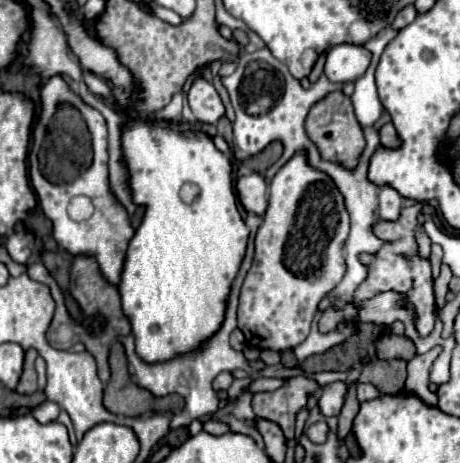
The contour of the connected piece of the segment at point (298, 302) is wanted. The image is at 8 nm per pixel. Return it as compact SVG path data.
M295 154L271 180L269 184L269 206L263 214L263 224L255 236L255 258L249 268L239 294L239 330L245 334L247 342L255 348L271 348L275 352L299 346L309 332L311 320L317 312L317 304L323 296L335 288L343 278L343 242L349 232L349 216L343 204L341 192L335 188L333 180L311 168L305 154Z

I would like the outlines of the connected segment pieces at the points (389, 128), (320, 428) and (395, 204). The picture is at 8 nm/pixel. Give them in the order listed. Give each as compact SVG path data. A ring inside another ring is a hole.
M385 124L381 128L381 144L385 148L399 148L401 146L401 138L397 136L397 130L393 124Z
M317 422L317 424L309 426L309 440L313 444L323 444L327 440L327 432L329 432L327 424L325 422Z
M387 184L379 188L379 216L383 220L397 220L401 206L403 206L403 198L395 188Z

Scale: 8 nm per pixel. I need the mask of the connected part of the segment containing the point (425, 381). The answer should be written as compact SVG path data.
M435 346L427 354L417 354L415 358L411 358L407 362L405 390L415 394L417 398L421 398L429 406L437 406L437 396L429 390L429 370L431 370L435 356L439 356L441 350L443 350L441 346Z

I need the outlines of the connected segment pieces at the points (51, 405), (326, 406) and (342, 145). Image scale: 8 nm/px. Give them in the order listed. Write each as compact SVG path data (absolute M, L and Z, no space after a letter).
M47 400L47 402L39 404L31 414L35 416L35 420L37 420L37 422L47 424L47 422L57 420L57 416L59 416L59 406L57 406L55 402L49 402L49 400Z
M333 382L329 386L321 388L321 398L319 398L319 406L321 412L325 416L337 416L341 412L343 400L345 400L345 382Z
M331 92L329 96L319 100L319 104L315 104L311 108L311 112L307 114L307 120L305 120L305 132L307 132L309 140L315 142L315 146L319 148L319 154L323 160L339 162L347 170L353 170L359 164L359 156L365 148L365 138L363 138L363 130L361 130L357 118L355 118L351 98L347 98L343 92Z

